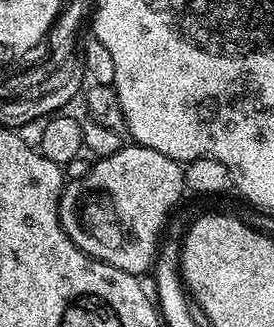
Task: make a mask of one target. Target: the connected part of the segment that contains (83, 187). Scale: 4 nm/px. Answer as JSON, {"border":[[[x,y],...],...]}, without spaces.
{"border":[[[137,144],[123,145],[122,149],[110,157],[99,157],[95,166],[79,182],[65,187],[62,192],[60,213],[62,226],[68,237],[86,254],[101,262],[112,264],[124,272],[142,276],[146,269],[156,262],[154,249],[158,246],[158,233],[170,214],[170,209],[181,200],[186,190],[186,175],[183,163],[164,156],[147,146]]]}

